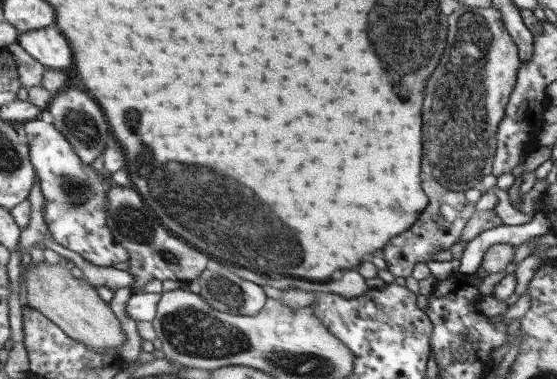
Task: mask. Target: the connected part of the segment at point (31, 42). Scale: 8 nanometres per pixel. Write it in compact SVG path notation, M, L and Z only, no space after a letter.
M57 25L20 34L18 43L48 69L65 70L73 65L73 51Z

